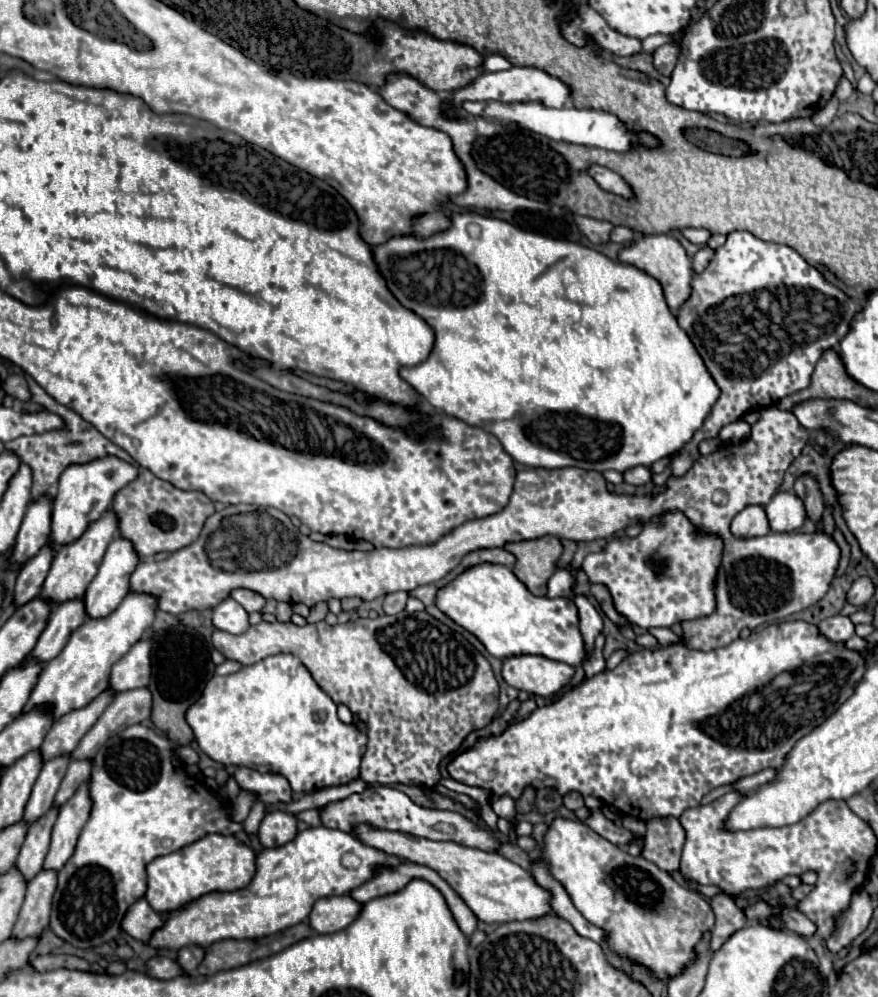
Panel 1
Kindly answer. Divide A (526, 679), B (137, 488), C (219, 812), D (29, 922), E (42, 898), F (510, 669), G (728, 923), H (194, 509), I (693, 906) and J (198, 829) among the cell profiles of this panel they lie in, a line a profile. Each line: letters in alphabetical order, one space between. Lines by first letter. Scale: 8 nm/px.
A F
B H
C J
D E
G
I

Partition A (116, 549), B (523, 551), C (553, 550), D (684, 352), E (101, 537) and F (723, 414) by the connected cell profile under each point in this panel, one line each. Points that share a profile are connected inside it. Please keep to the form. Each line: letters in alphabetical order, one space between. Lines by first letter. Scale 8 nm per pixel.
A
B C
D
E
F

